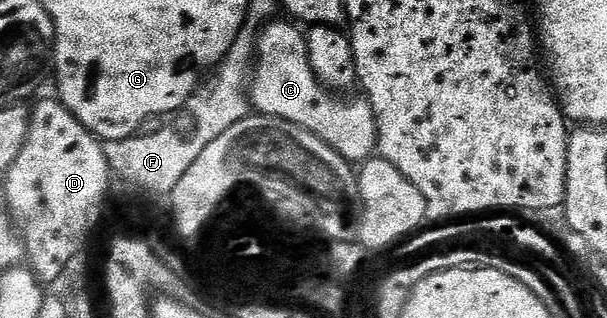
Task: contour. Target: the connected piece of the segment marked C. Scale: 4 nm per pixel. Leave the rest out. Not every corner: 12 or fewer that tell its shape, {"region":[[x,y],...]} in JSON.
{"region":[[275,19],[248,88],[263,116],[316,134],[346,160],[378,146],[370,101],[322,84],[306,32]]}

